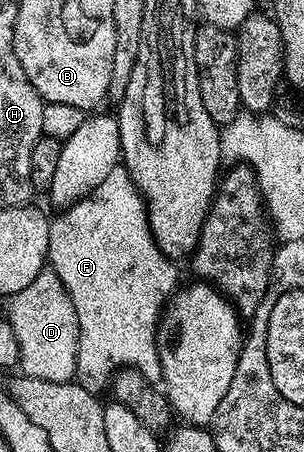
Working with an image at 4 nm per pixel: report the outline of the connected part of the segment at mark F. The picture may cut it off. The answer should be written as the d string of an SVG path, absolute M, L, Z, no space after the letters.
M125 167L114 168L108 178L100 185L92 189L91 192L76 201L70 207L61 209L57 213L58 217L50 220L50 237L48 238L48 264L64 284L64 289L71 296L75 304L76 318L79 320L79 348L76 358L76 382L84 390L98 394L101 388L105 389L114 378L114 373L120 368L134 368L148 382L162 384L162 367L160 366L160 354L158 353L158 326L160 323L160 313L165 309L169 299L174 295L179 287L178 272L175 261L167 260L166 255L156 246L154 235L150 232L150 223L146 217L146 202L138 192L138 187L132 182L132 178L126 173Z

